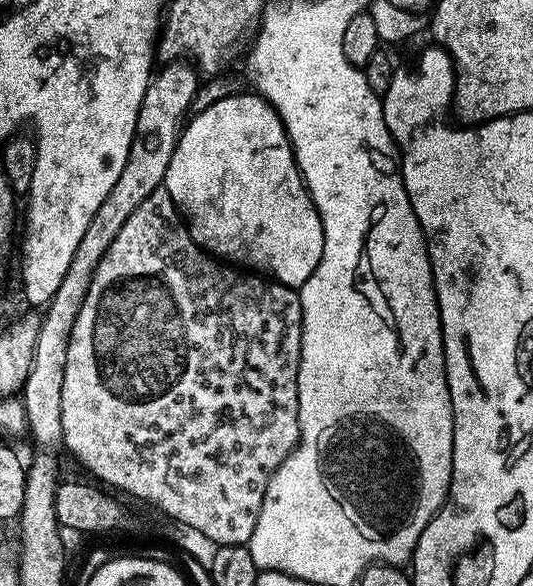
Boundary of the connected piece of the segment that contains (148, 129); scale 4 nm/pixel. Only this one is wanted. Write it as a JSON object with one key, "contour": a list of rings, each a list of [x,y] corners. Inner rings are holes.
{"contour":[[[184,60],[171,61],[161,68],[165,69],[158,68],[150,76],[149,86],[143,95],[131,151],[127,151],[127,163],[123,163],[123,172],[119,174],[119,179],[115,179],[115,187],[111,187],[99,211],[95,211],[83,239],[79,239],[79,247],[75,247],[75,255],[71,255],[71,267],[67,267],[63,283],[59,283],[55,295],[51,295],[48,305],[44,306],[40,314],[35,359],[31,359],[31,371],[20,391],[19,399],[28,419],[28,436],[33,436],[34,443],[41,449],[53,449],[62,444],[63,374],[67,371],[67,343],[71,343],[71,327],[75,327],[79,307],[83,307],[83,299],[87,297],[87,287],[91,287],[95,267],[99,267],[99,259],[103,259],[115,235],[119,235],[119,227],[131,219],[131,211],[135,211],[135,207],[139,207],[139,203],[143,203],[151,191],[164,186],[171,155],[181,137],[183,122],[199,88],[199,73],[192,64]]]}

